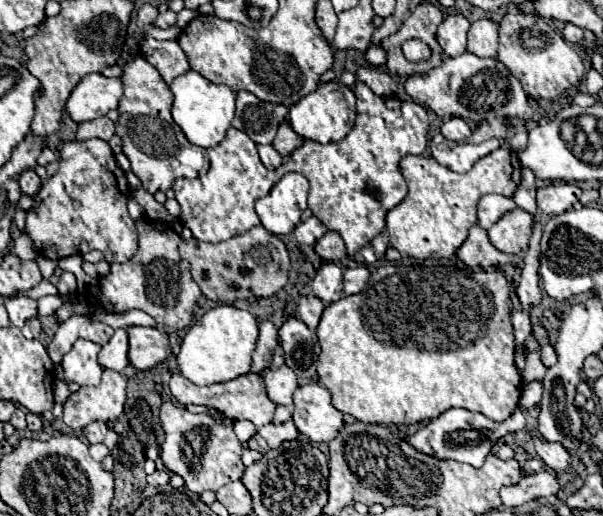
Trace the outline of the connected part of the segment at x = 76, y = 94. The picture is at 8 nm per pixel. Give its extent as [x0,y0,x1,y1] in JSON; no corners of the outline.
[65,74,121,122]

